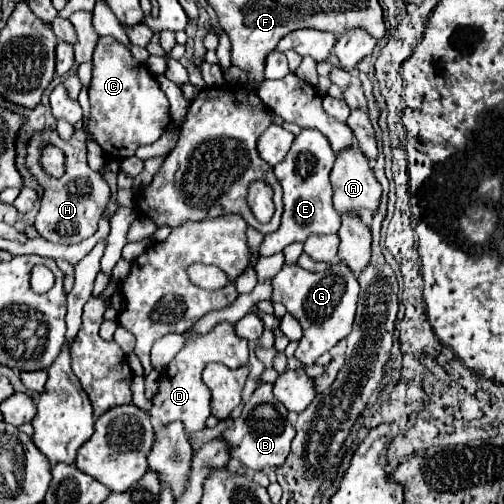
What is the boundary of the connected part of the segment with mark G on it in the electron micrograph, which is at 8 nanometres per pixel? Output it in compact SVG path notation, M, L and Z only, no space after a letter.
M285 263L281 273L271 279L271 287L271 301L283 303L287 307L287 313L291 313L303 327L303 337L295 351L297 361L301 361L303 365L313 365L323 353L327 353L333 345L337 345L351 333L357 309L359 283L343 263L331 265L327 271L321 273L311 273L299 265Z

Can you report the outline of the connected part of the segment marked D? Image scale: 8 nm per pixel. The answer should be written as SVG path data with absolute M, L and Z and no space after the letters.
M227 321L215 325L207 335L191 337L187 345L169 363L165 375L161 375L159 393L153 397L151 417L159 419L165 425L173 421L181 421L187 433L205 429L205 419L211 415L211 409L209 409L211 393L201 381L201 371L209 363L223 363L229 369L237 369L241 365L247 365L247 355L249 355L249 341L245 341L243 337L237 337L233 325Z

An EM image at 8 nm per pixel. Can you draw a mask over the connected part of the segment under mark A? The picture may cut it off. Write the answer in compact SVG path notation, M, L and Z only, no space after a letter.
M353 147L337 155L331 171L333 205L339 215L361 217L361 211L375 215L381 201L381 185L373 177L373 169L365 155Z

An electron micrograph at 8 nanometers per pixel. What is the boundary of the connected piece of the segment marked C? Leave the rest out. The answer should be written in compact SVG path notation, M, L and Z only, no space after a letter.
M99 37L93 53L93 79L89 85L89 131L107 157L135 155L139 145L155 143L171 123L171 105L157 79L145 65L135 61L131 49L113 37Z

